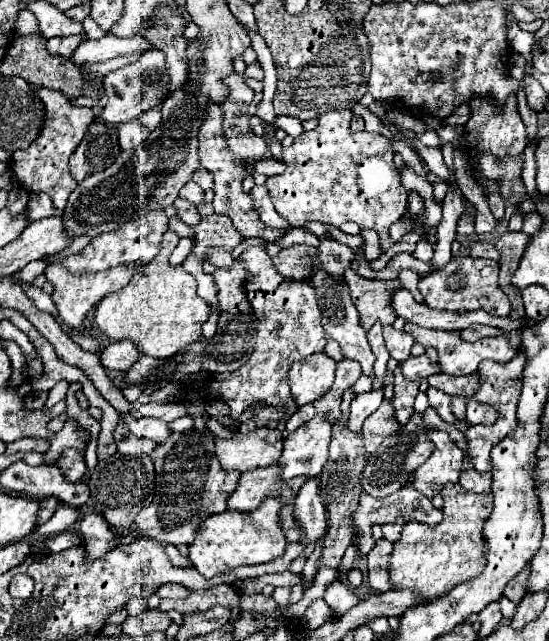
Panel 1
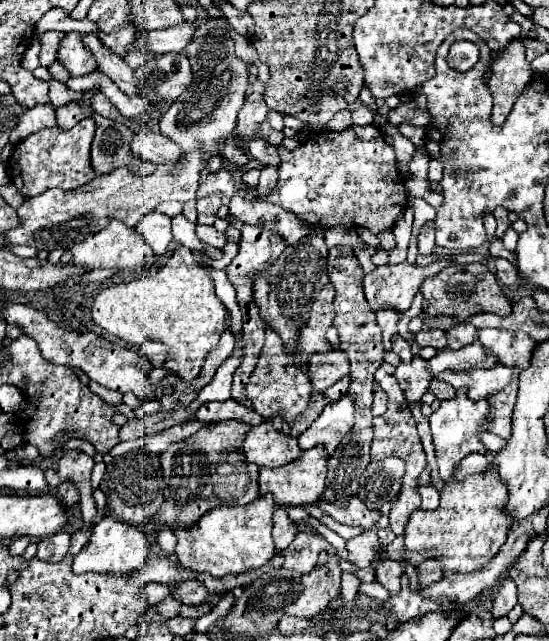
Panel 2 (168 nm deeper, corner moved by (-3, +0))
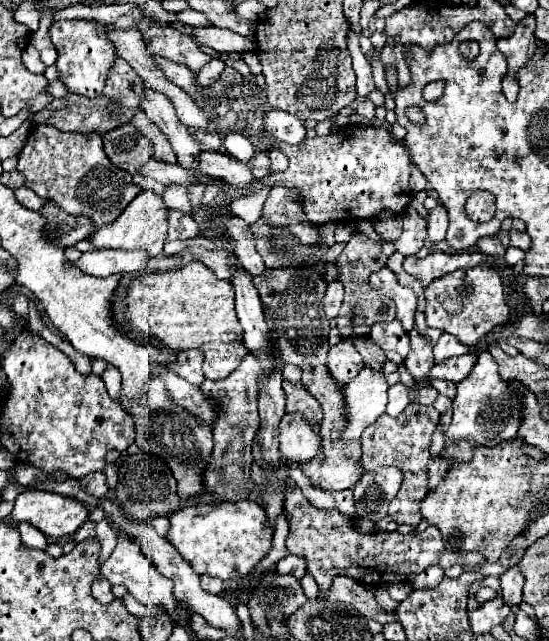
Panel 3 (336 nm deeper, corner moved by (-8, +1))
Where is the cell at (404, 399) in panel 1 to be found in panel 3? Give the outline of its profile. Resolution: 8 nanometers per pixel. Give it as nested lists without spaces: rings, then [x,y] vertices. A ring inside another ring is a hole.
[[[411,344],[411,352],[405,358],[405,368],[417,382],[429,376],[429,370],[433,364],[435,360],[433,360],[433,350],[429,344]]]

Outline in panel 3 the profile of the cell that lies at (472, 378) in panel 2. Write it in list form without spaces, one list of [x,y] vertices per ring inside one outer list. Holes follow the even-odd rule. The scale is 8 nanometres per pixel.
[[[469,352],[463,356],[453,356],[443,360],[441,364],[435,364],[429,372],[429,378],[441,378],[441,380],[449,380],[449,382],[461,382],[463,378],[467,378],[467,374],[473,370],[473,364],[477,362],[477,354]]]

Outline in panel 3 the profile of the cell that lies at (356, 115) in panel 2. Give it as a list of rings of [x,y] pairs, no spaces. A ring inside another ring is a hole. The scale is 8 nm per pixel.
[[[365,98],[365,100],[359,100],[357,106],[355,106],[355,112],[357,112],[359,116],[363,116],[365,120],[371,122],[371,120],[375,118],[375,104],[373,104],[371,100],[367,100],[367,98]]]

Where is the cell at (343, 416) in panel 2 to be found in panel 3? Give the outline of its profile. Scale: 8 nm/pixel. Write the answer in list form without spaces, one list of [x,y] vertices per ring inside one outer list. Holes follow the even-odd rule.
[[[363,368],[357,378],[343,384],[345,424],[341,440],[361,440],[363,430],[385,412],[387,388],[385,376],[371,368]]]

